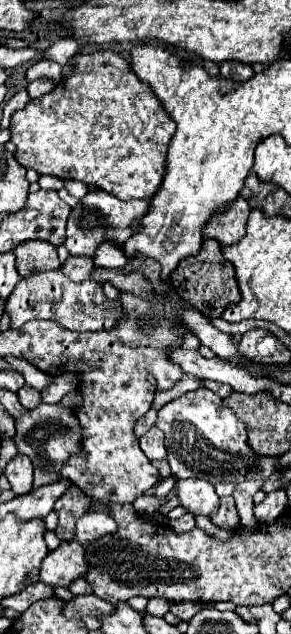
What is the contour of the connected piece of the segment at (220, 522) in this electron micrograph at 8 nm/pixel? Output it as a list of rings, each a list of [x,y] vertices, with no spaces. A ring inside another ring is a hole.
[[[221,497],[219,499],[219,513],[215,513],[215,517],[209,517],[213,525],[217,527],[233,527],[239,523],[239,515],[237,515],[237,509],[235,509],[235,503],[233,503],[233,497]]]

